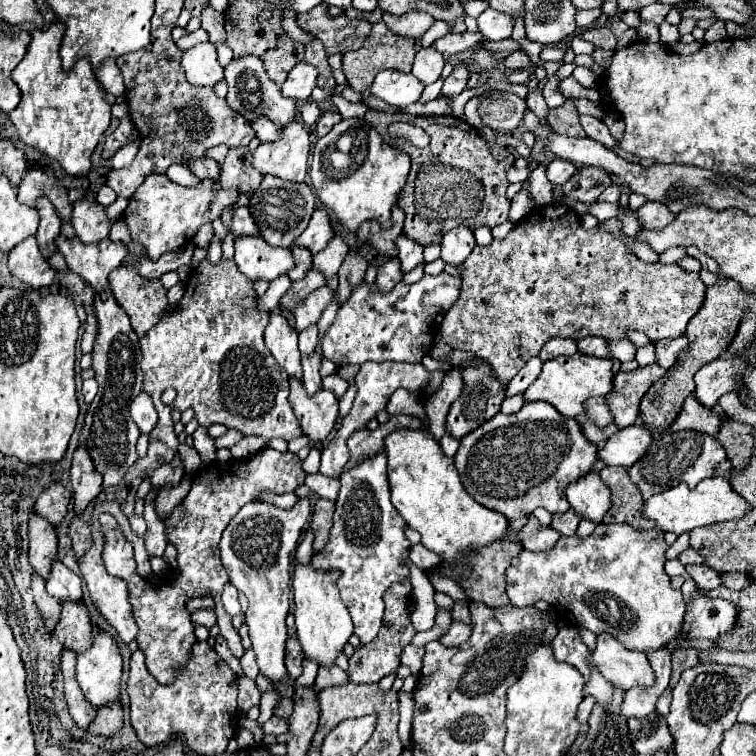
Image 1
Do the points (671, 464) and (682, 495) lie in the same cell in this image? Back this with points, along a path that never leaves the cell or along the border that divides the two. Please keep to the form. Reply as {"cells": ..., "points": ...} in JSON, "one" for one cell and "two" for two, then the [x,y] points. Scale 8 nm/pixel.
{"cells":"two","points":[[645,501],[681,483],[686,483],[691,489],[695,488],[698,482],[713,478],[715,475]]}

